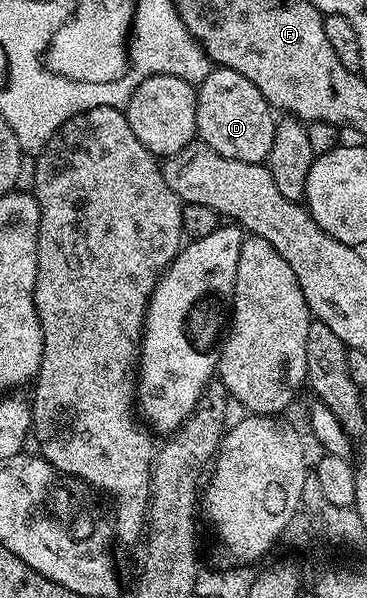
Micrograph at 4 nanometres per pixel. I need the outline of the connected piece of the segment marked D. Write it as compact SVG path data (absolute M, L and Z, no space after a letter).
M216 65L209 72L209 76L205 76L205 80L198 83L195 103L198 141L209 144L213 152L229 160L266 163L269 148L273 148L277 118L273 107L265 100L265 96L261 96L253 80L245 80L245 76L241 76L241 72L233 68Z

